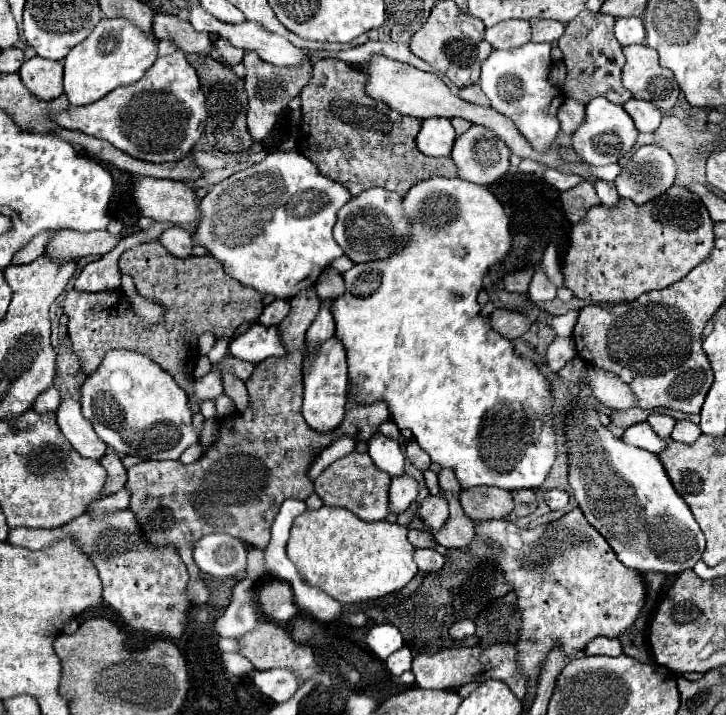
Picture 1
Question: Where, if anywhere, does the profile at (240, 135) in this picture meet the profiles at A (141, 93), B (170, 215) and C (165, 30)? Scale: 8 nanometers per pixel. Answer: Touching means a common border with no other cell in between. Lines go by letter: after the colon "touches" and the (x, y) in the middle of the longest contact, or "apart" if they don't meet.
A: touches (205, 106)
B: apart
C: touches (199, 53)

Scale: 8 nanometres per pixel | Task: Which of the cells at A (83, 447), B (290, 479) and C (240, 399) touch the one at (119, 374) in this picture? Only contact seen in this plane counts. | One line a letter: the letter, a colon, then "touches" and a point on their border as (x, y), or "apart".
A: touches (92, 426)
B: touches (160, 459)
C: apart

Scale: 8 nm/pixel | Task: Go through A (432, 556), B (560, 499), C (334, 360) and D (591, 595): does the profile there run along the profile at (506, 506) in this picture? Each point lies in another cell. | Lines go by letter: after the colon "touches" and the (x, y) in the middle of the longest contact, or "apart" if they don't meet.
A: apart
B: apart
C: touches (490, 485)
D: touches (489, 519)

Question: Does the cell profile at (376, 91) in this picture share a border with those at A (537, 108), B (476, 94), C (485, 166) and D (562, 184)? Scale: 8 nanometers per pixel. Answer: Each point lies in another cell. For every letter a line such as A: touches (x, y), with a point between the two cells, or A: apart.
A: touches (518, 131)
B: touches (472, 102)
C: touches (495, 134)
D: touches (565, 171)

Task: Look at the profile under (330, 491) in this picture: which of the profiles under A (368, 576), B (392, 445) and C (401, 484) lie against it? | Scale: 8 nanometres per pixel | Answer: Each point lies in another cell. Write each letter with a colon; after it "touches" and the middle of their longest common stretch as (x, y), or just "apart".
A: touches (355, 514)
B: touches (377, 466)
C: touches (388, 497)

